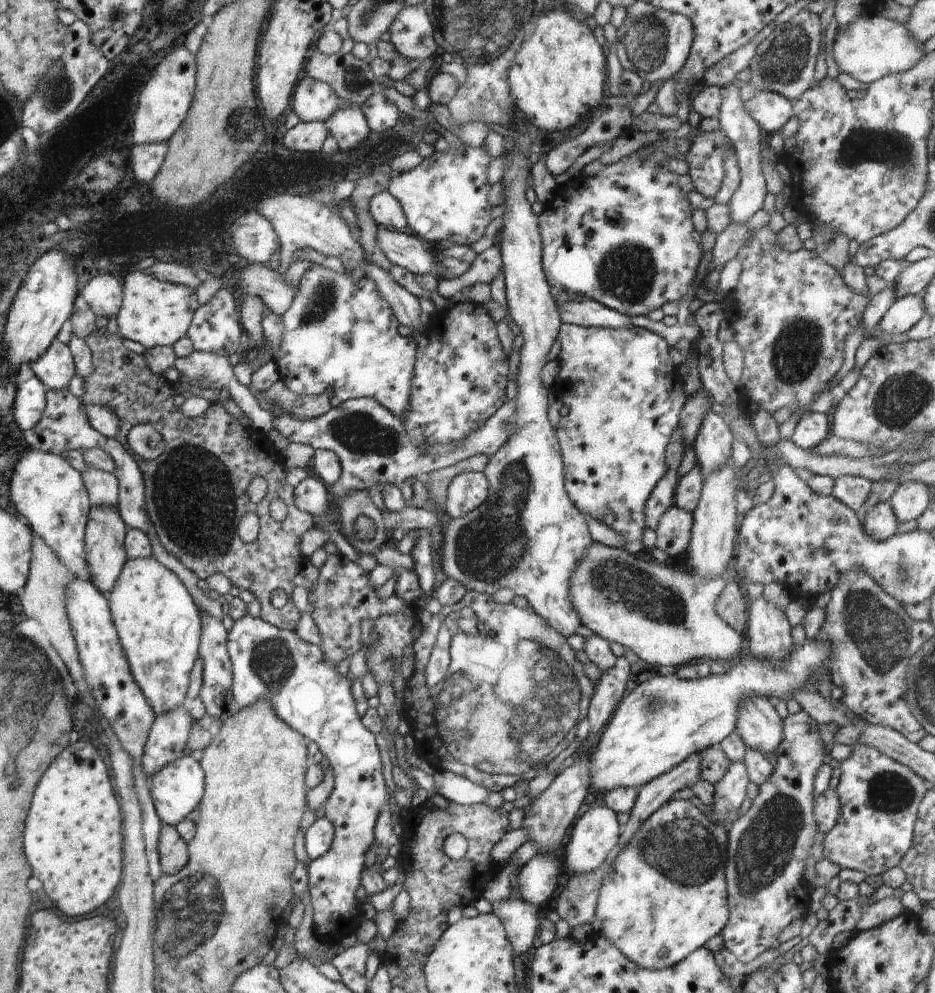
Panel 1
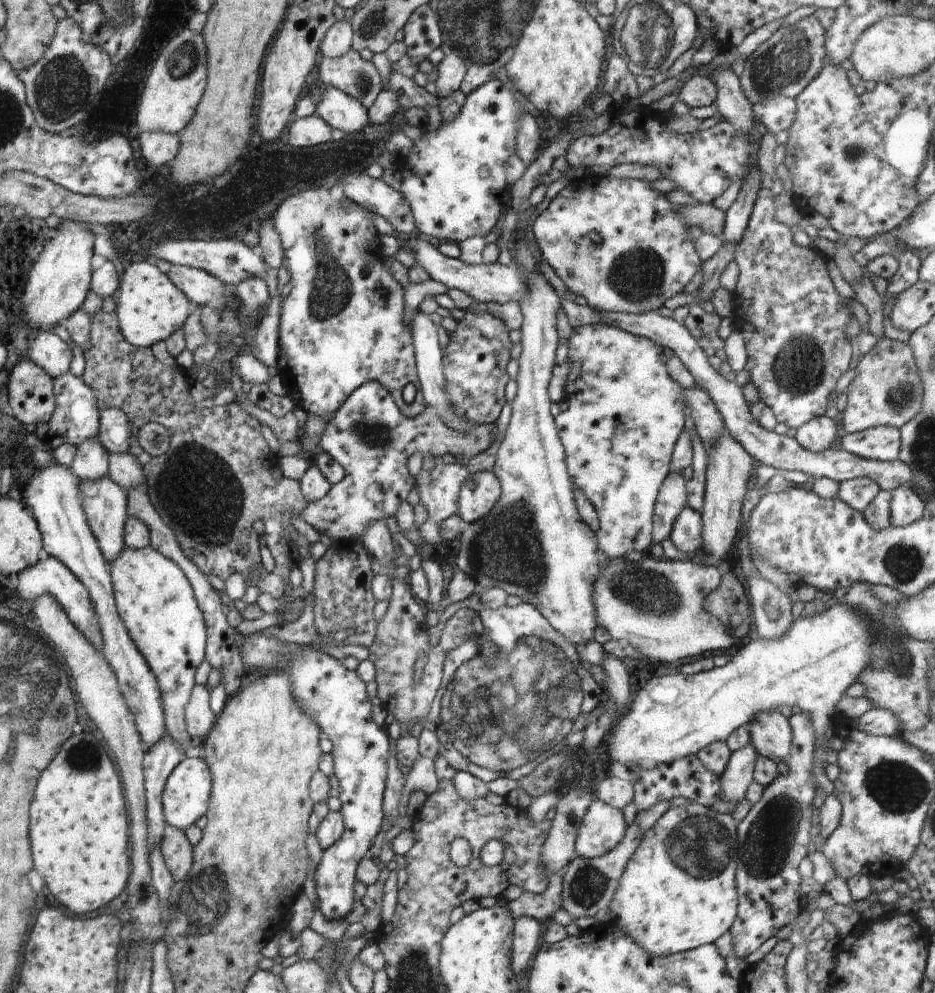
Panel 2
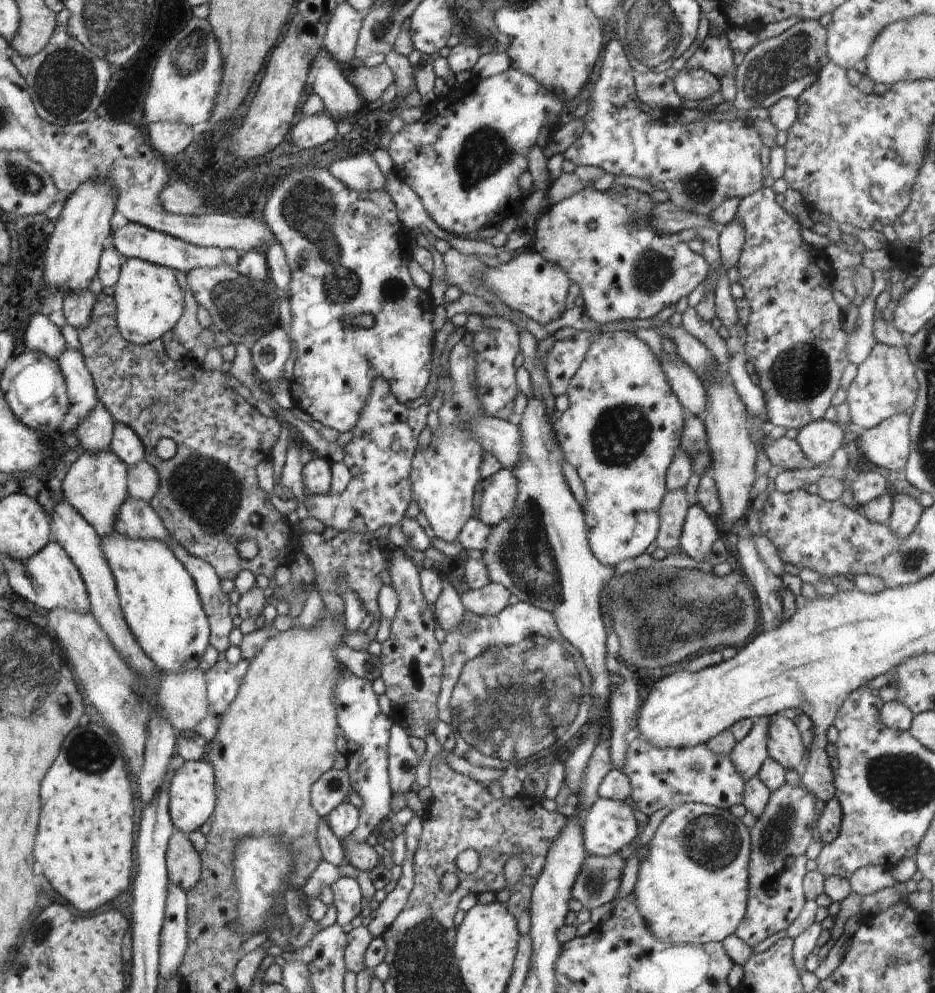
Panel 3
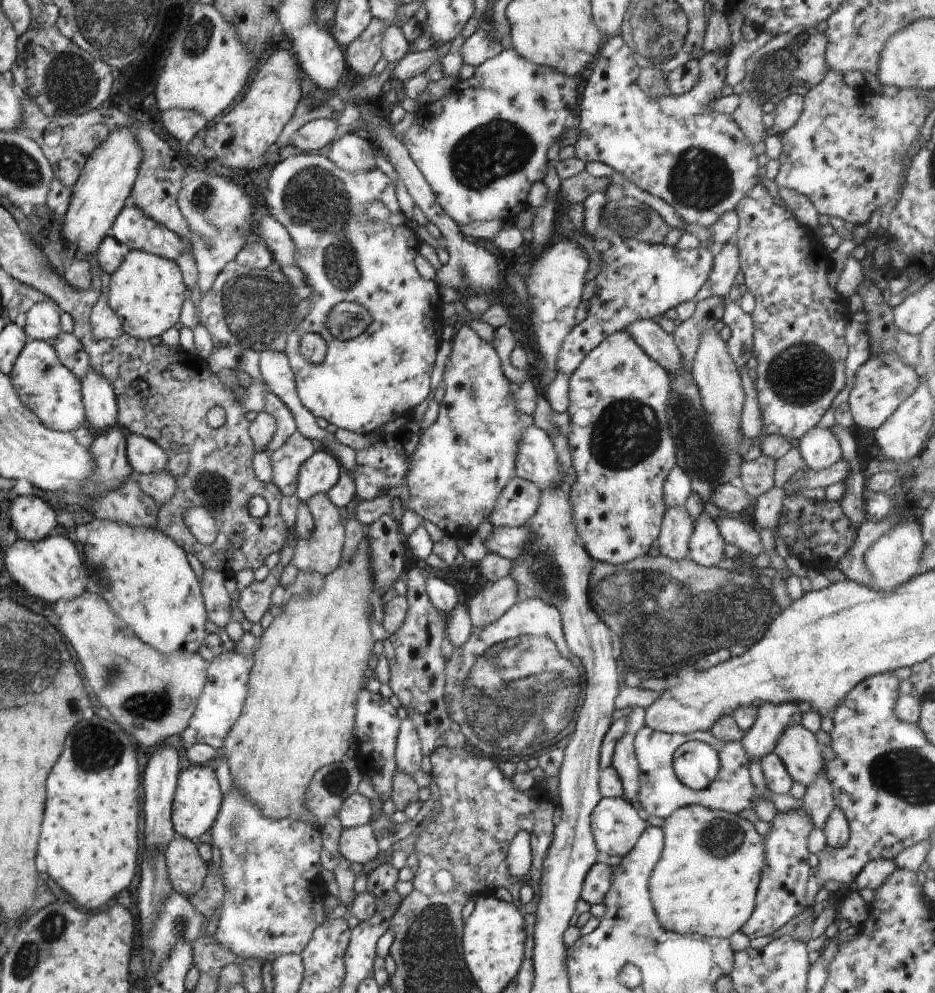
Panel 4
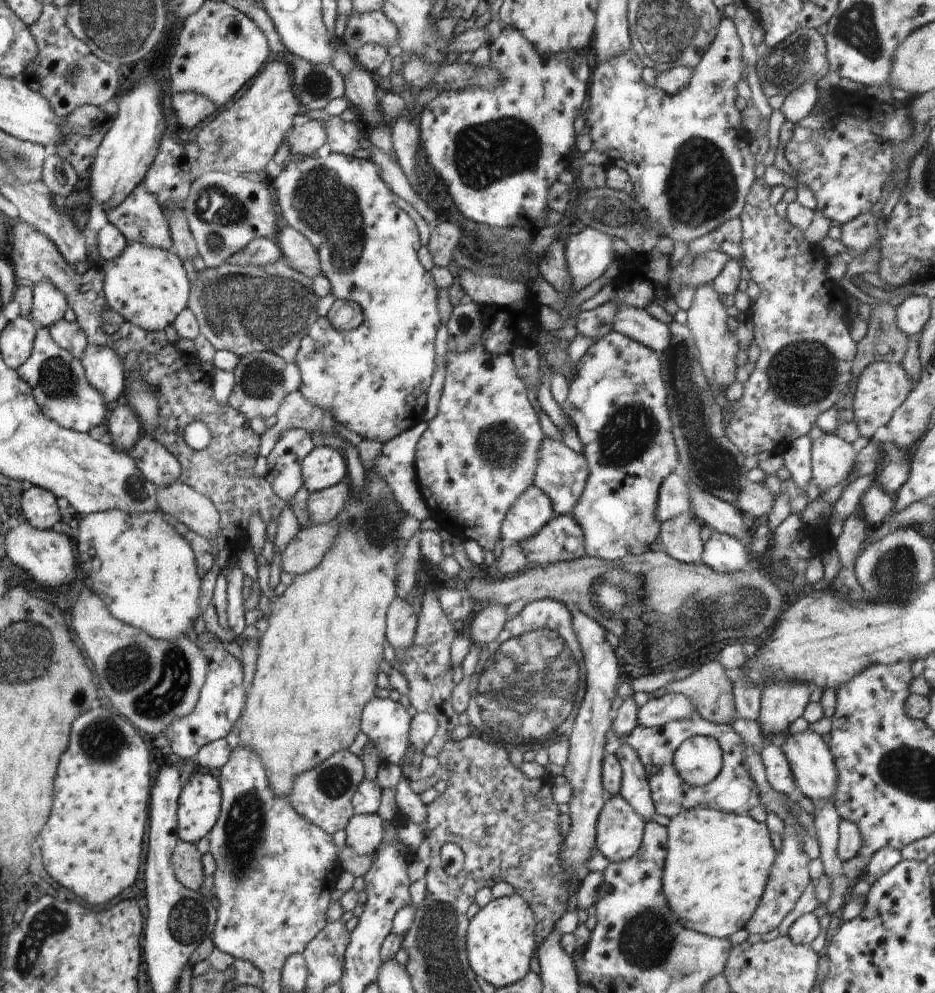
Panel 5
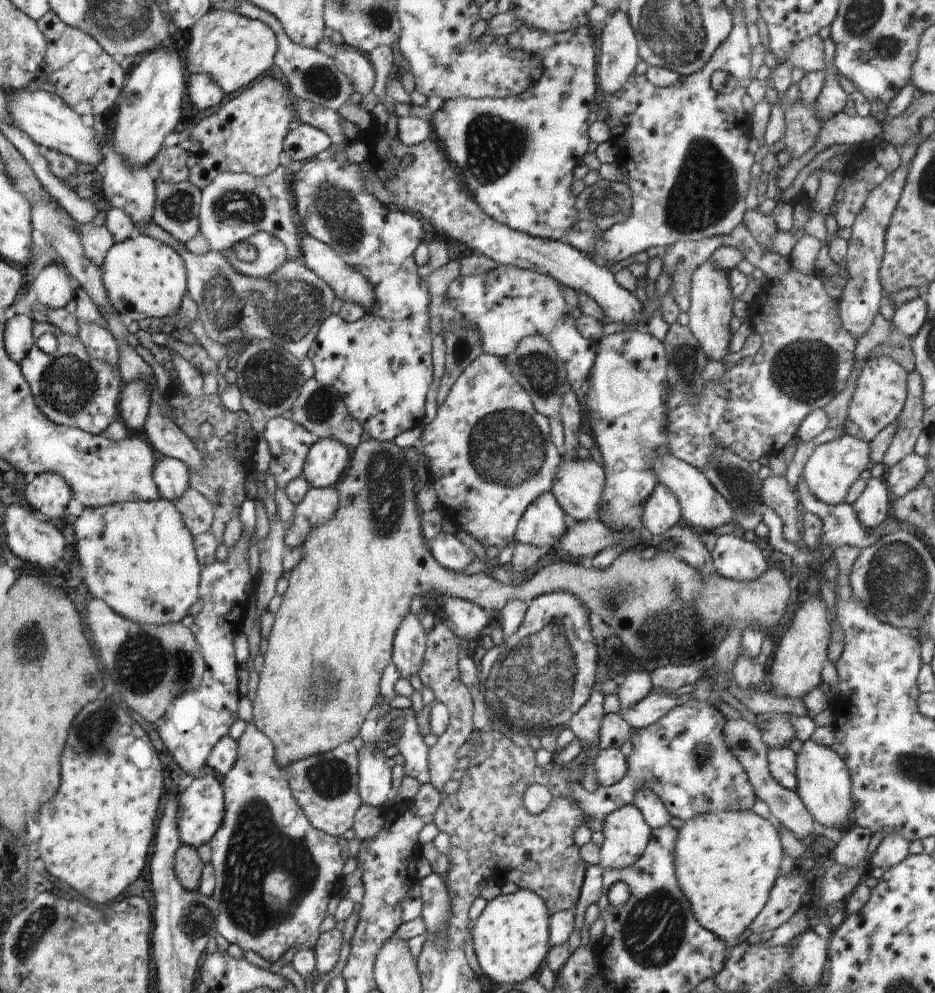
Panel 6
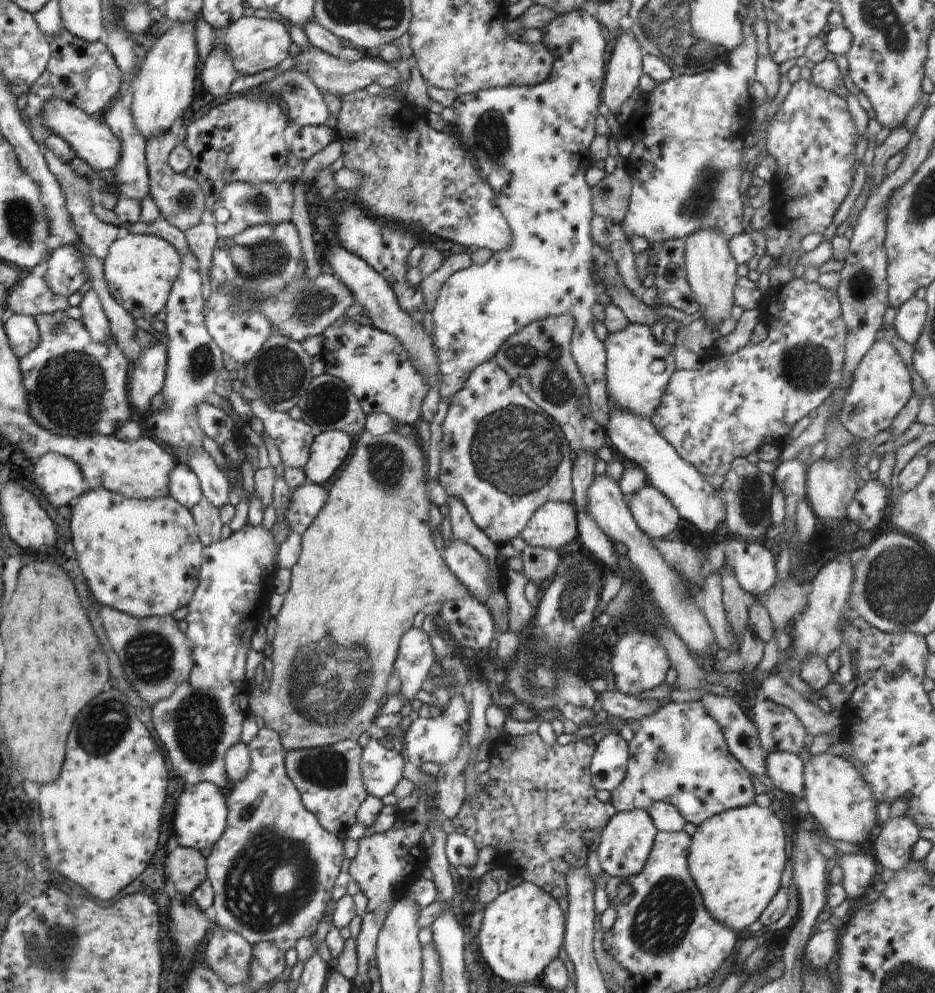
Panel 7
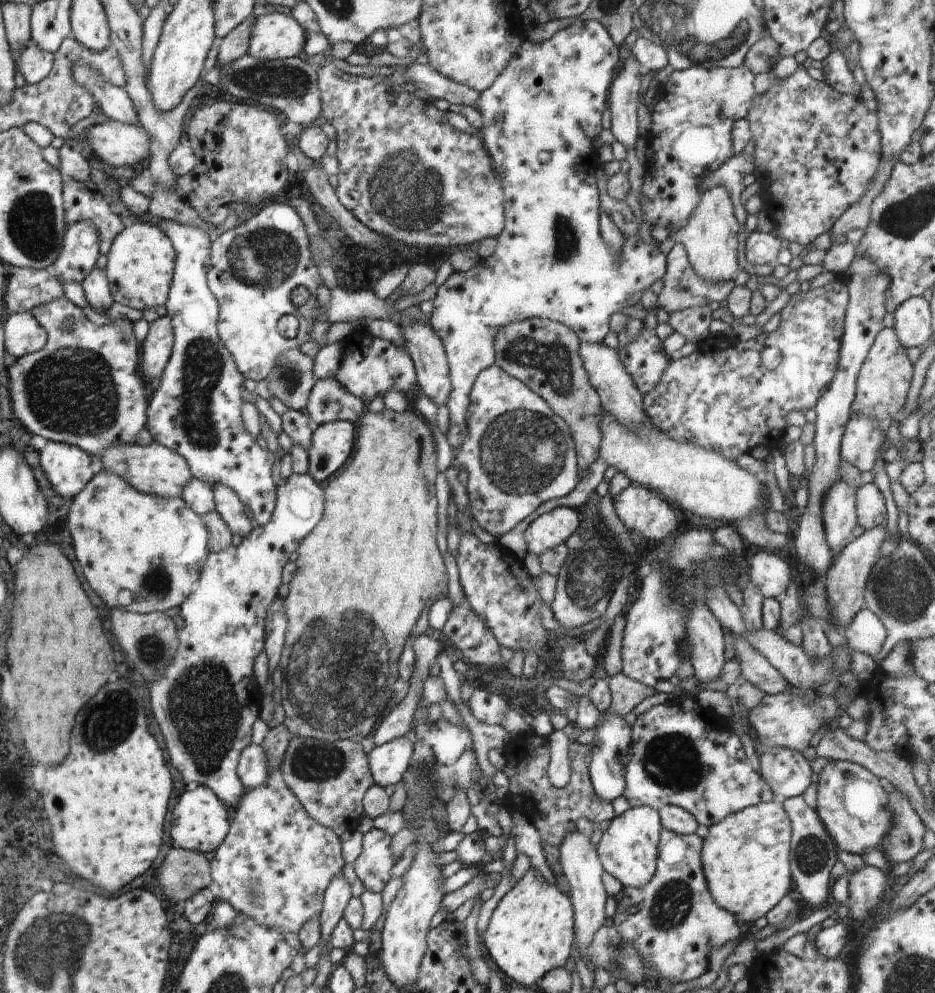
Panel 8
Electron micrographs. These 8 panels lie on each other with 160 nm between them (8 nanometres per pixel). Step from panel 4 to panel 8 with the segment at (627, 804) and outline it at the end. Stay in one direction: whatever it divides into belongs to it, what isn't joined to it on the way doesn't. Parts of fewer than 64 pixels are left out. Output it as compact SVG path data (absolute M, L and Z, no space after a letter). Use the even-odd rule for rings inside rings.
M630 807L621 815L616 815L608 829L601 834L596 846L598 858L603 869L612 874L623 887L643 887L654 874L658 845L663 826L657 810L650 807Z

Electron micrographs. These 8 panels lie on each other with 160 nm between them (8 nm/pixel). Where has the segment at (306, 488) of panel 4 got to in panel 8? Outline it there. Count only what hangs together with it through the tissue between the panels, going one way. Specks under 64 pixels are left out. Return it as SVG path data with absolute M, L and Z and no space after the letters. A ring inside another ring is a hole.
M334 421L313 427L312 446L307 450L309 473L317 482L328 480L342 468L355 448L355 424Z

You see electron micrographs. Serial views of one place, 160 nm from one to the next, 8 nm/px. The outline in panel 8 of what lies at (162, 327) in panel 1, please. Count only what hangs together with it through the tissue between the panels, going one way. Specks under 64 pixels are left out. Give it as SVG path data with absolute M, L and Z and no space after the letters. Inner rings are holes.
M140 222L126 225L111 243L104 268L113 302L142 311L164 306L174 281L176 258L175 248L163 229Z

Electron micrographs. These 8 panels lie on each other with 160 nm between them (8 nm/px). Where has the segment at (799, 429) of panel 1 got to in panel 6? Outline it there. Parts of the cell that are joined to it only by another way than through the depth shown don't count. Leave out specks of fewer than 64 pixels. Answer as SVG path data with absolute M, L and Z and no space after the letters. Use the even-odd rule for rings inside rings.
M844 435L815 448L808 462L804 464L804 482L814 498L828 505L838 505L845 502L845 498L852 484L868 471L870 461L870 444L858 438Z

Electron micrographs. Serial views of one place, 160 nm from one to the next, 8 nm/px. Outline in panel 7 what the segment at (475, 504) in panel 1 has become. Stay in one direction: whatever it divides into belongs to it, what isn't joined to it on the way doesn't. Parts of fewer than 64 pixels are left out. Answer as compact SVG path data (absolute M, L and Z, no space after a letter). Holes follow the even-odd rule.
M546 502L534 512L519 537L532 547L559 550L577 539L574 506L569 502Z

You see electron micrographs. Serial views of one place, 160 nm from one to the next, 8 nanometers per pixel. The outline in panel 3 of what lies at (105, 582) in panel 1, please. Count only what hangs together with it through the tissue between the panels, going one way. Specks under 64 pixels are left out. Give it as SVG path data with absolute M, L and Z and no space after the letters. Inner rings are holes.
M110 450L106 452L86 452L83 454L62 477L59 491L65 500L92 526L100 538L112 534L114 522L118 518L118 510L128 495L128 468L127 465Z

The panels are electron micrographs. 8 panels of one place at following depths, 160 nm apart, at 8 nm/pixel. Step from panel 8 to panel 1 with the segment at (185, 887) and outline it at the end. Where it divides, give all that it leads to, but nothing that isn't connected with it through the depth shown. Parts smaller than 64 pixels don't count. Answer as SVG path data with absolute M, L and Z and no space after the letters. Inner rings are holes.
M163 824L157 849L159 863L164 875L176 874L190 862L188 845L172 825Z

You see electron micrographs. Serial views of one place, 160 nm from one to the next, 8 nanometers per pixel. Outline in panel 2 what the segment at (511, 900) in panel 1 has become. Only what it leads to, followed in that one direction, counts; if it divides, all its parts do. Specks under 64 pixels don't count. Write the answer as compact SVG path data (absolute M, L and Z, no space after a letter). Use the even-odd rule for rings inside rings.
M529 916L514 919L512 935L511 967L515 973L524 970L538 952L541 923Z

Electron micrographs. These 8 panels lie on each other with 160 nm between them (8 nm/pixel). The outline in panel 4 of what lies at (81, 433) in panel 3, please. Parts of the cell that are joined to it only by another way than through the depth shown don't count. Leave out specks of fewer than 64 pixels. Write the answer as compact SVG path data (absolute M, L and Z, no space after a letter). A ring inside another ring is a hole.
M92 368L83 378L83 395L87 408L86 426L93 433L98 434L117 426L118 407L114 389Z

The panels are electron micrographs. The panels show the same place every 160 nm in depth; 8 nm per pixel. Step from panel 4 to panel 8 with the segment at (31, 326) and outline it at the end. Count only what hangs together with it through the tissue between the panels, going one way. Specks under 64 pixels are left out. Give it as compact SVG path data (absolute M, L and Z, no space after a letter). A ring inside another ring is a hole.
M90 221L68 225L63 248L56 260L55 276L61 283L78 283L96 266L99 254L99 236Z

